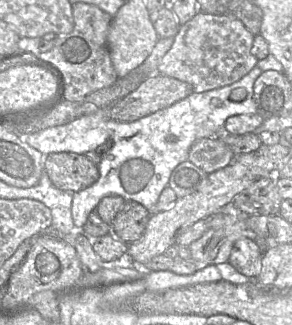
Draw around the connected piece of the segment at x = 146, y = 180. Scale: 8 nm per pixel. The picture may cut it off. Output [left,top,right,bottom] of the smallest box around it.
[19,65,262,230]

